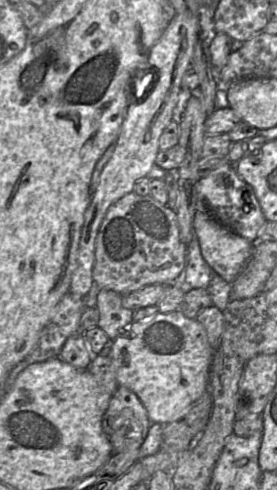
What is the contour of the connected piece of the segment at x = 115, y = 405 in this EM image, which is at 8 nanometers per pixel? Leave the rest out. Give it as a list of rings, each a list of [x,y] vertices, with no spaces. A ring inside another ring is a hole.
[[[119,386],[102,420],[102,428],[112,444],[113,453],[139,450],[150,425],[147,411],[137,395]]]

